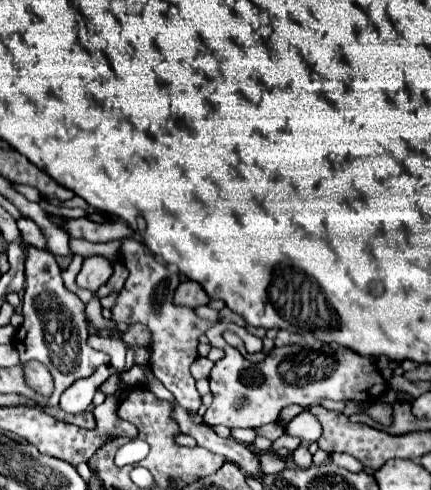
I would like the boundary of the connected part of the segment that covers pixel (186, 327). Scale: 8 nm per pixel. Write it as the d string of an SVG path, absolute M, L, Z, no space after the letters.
M125 238L121 244L121 256L123 256L125 266L129 268L129 278L117 296L117 304L111 308L111 320L117 324L119 322L123 322L123 324L141 322L149 328L149 332L151 332L149 366L151 366L155 378L175 396L175 400L183 408L187 408L191 414L197 414L199 406L201 406L201 396L195 388L195 378L191 376L189 368L199 356L199 352L197 352L199 336L203 336L217 322L199 318L193 308L173 304L173 296L181 282L181 276L179 276L179 272L175 272L175 280L173 280L173 274L167 270L167 266L161 264L145 248L143 242L135 240L135 238Z

